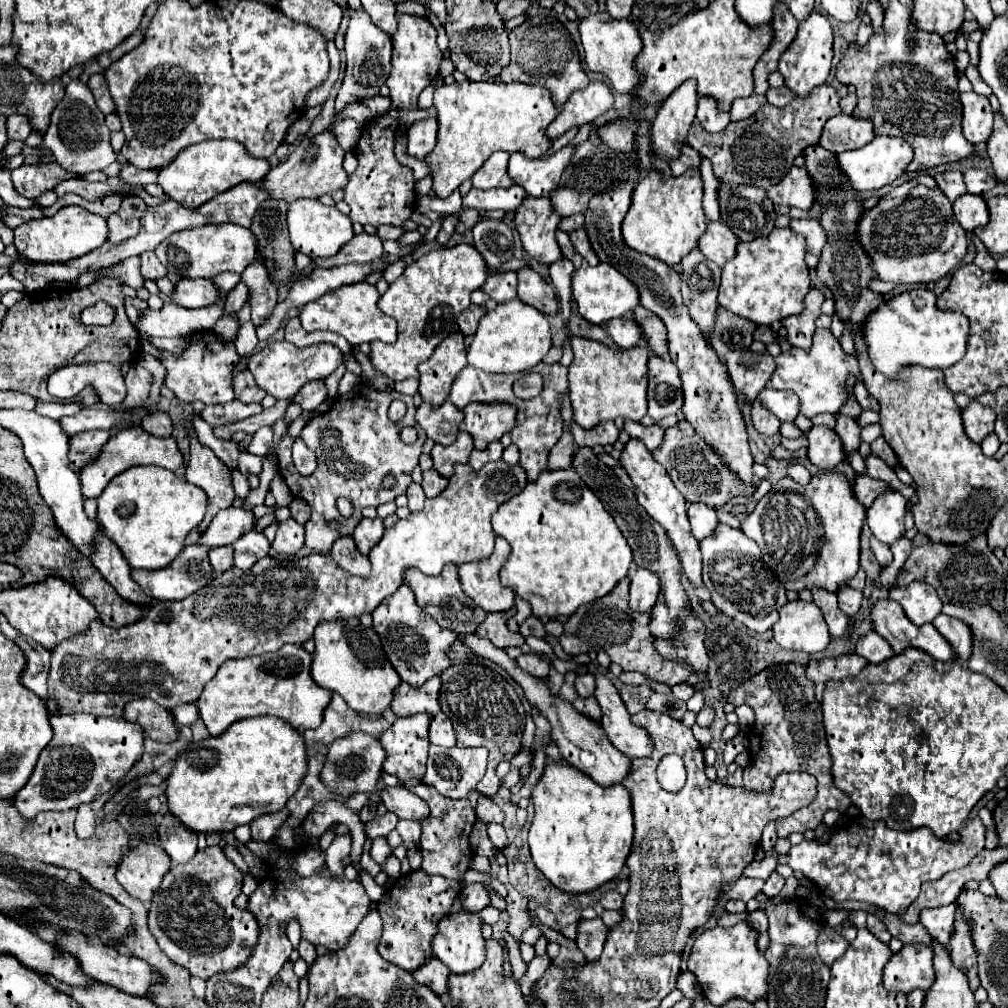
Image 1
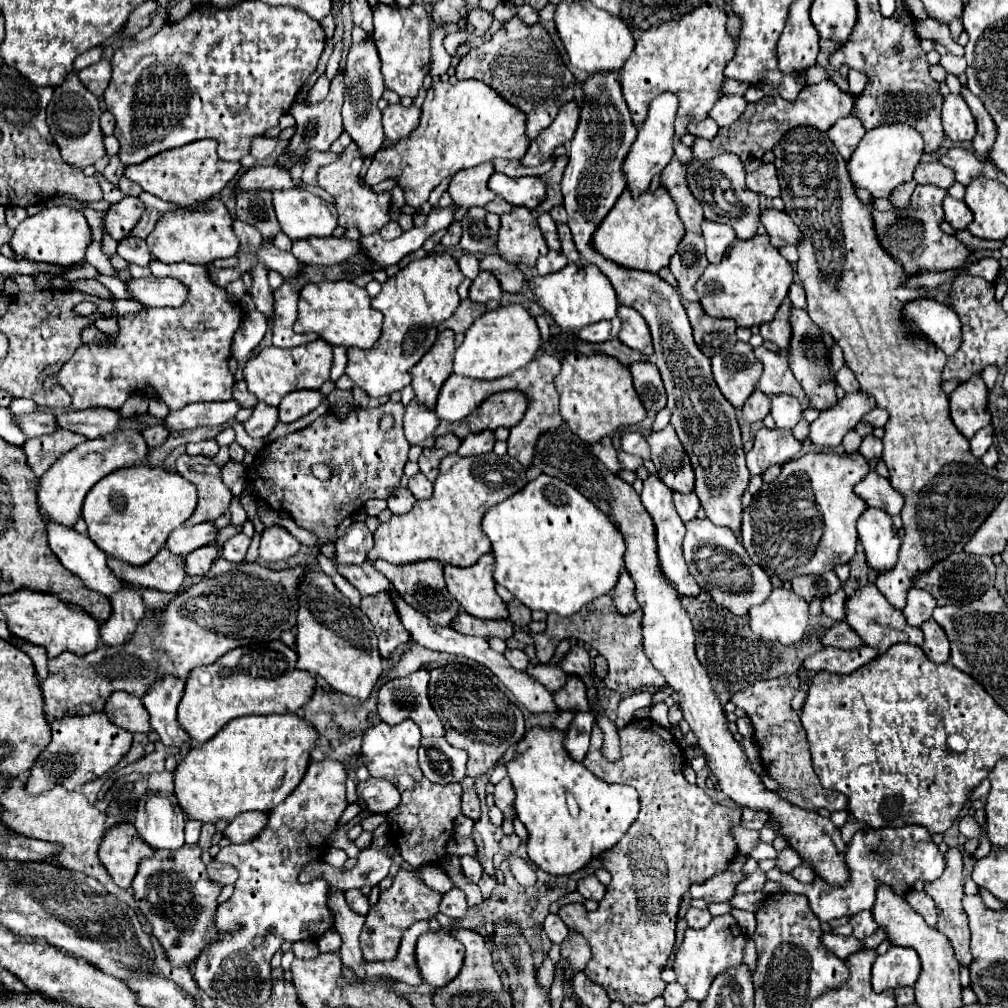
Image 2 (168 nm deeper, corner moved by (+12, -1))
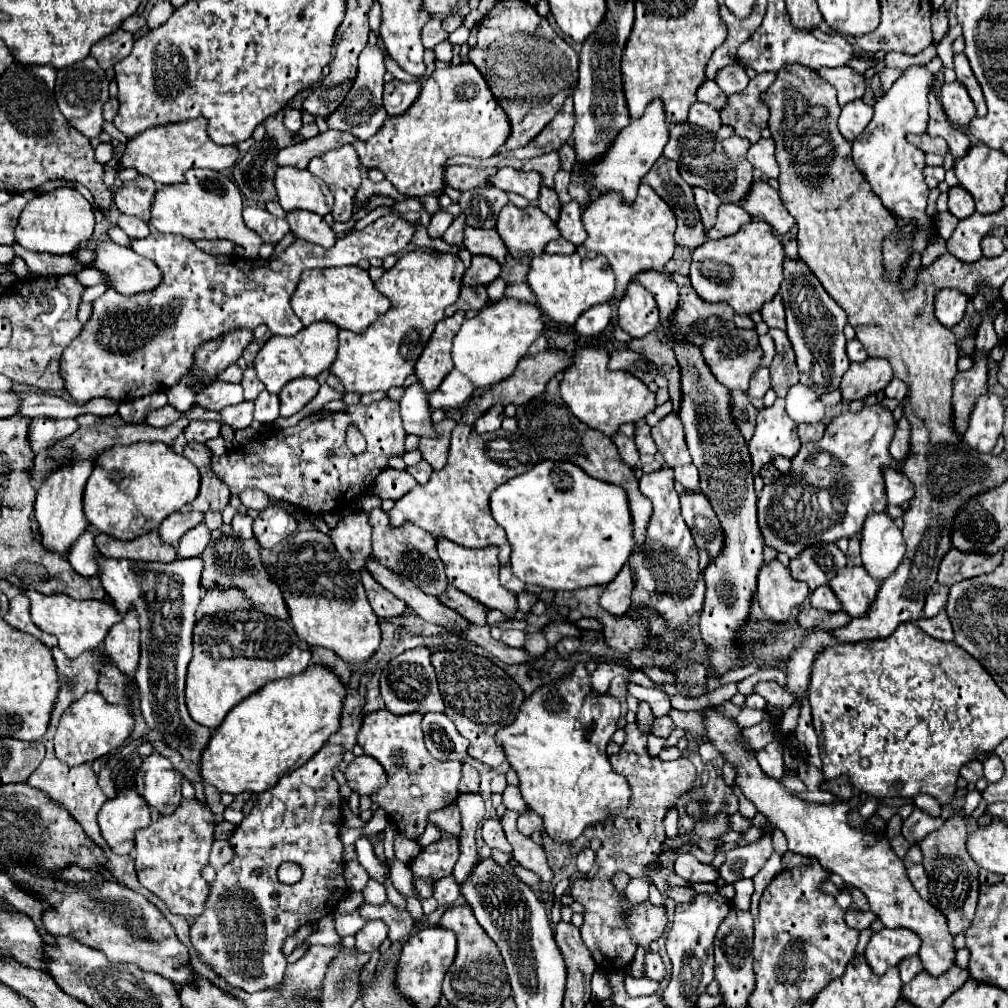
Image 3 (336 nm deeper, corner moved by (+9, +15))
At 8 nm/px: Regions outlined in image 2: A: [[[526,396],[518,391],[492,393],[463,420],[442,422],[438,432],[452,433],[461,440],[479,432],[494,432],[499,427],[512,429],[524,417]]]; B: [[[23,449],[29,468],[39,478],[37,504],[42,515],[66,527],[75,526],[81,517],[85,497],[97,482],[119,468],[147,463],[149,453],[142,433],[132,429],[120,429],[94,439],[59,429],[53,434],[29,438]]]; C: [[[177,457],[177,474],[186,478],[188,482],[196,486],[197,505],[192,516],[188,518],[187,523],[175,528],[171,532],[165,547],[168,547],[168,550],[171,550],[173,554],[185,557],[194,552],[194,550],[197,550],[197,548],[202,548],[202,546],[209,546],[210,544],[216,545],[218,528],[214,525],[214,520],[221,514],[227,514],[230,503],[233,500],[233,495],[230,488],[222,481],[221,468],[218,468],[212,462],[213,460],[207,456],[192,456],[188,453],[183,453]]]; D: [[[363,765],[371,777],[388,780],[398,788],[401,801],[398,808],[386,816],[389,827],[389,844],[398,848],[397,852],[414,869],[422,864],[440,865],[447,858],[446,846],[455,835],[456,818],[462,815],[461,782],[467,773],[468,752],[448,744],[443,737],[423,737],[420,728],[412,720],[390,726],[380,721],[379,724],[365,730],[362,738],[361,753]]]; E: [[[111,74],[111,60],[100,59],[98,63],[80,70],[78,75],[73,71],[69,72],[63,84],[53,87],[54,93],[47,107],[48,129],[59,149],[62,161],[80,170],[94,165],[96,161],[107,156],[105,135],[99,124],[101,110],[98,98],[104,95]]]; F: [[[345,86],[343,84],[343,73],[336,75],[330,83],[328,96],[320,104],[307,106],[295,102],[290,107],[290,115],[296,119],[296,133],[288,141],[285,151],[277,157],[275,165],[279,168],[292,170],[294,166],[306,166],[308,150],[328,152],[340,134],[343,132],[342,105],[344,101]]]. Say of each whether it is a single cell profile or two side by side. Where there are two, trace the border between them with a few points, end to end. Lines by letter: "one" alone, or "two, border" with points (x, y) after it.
A: one
B: two, border (89, 439), (66, 451), (40, 478)
C: two, border (213, 522), (201, 521), (196, 524), (186, 524)
D: two, border (422, 736), (416, 753), (421, 772), (432, 782), (440, 785), (459, 783)
E: two, border (78, 75), (79, 81), (97, 98)
F: one

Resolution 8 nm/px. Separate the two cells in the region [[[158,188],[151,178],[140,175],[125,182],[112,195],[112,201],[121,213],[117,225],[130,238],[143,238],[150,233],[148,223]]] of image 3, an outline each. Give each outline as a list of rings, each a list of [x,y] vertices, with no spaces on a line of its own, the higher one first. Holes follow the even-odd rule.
[[[137,176],[130,182],[125,182],[121,188],[112,195],[112,201],[117,205],[120,213],[134,216],[149,223],[151,207],[155,193],[159,186],[148,176]]]
[[[123,213],[119,216],[117,225],[119,225],[119,228],[121,228],[127,236],[130,236],[130,238],[143,238],[150,233],[148,223],[145,223],[137,217]]]

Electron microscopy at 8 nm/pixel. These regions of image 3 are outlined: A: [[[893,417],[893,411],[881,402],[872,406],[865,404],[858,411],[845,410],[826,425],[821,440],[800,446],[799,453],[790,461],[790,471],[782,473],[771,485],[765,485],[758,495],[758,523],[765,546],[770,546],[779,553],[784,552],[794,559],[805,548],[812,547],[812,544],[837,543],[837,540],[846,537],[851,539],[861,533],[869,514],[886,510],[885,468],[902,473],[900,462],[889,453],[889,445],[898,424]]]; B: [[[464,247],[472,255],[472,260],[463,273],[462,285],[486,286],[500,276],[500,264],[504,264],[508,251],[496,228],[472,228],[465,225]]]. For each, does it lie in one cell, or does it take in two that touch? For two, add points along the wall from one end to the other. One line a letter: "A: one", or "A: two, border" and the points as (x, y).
A: one
B: two, border (472, 255), (489, 255), (499, 264)

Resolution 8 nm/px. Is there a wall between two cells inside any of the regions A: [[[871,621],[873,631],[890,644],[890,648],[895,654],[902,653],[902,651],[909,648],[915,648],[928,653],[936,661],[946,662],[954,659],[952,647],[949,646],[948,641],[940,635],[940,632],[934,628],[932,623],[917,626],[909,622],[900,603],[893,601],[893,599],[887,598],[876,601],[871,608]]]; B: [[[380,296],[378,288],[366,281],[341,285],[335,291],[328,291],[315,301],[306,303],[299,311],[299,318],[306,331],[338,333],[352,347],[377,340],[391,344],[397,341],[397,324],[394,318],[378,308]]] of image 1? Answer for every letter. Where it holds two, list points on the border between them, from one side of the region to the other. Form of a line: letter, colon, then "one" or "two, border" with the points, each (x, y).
A: one
B: one

